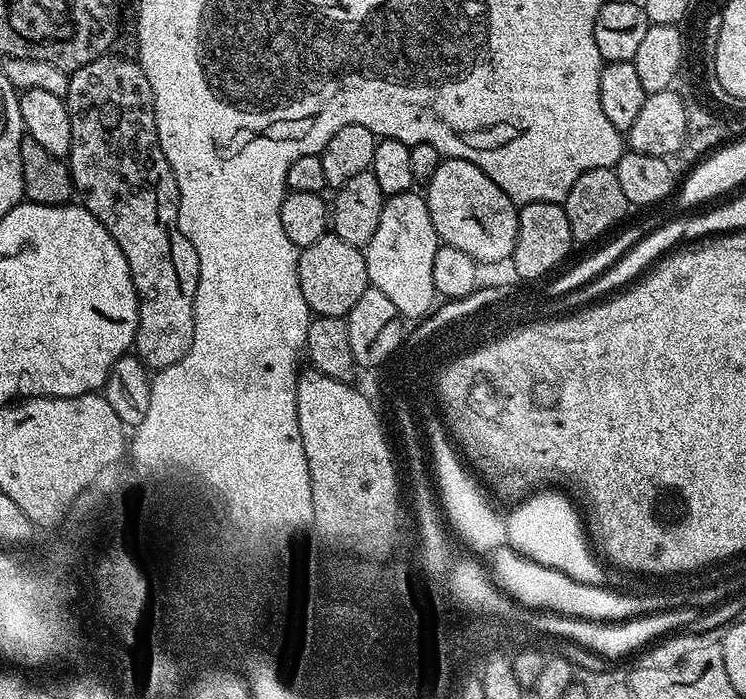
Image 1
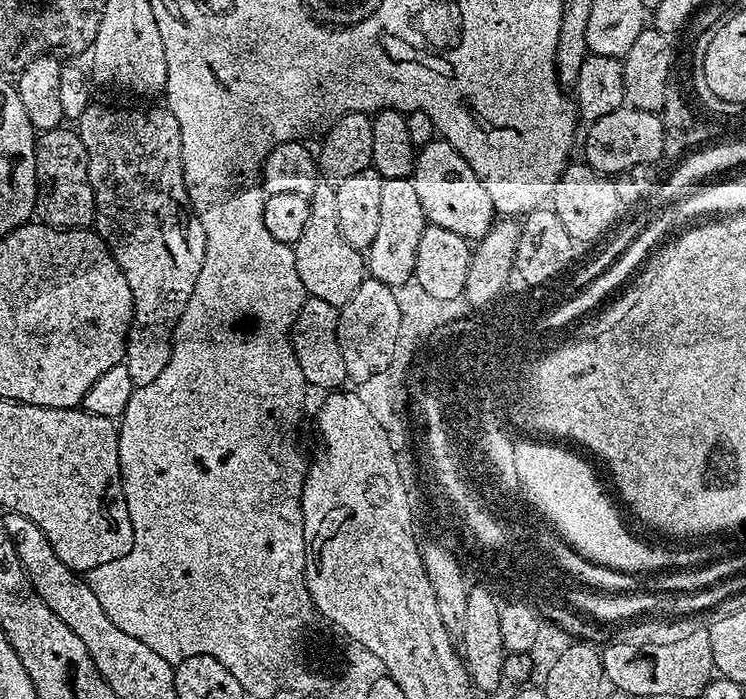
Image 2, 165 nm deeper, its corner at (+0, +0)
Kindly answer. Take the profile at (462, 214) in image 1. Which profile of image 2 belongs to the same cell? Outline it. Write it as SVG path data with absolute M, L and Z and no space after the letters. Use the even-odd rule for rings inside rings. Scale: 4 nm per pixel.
M434 139L418 149L410 178L422 201L425 221L431 226L442 226L442 230L450 230L463 240L479 242L498 219L486 186L482 186L478 174L470 170L470 162L466 162L466 158L462 158L462 154L458 154L458 150L454 150L446 139Z

